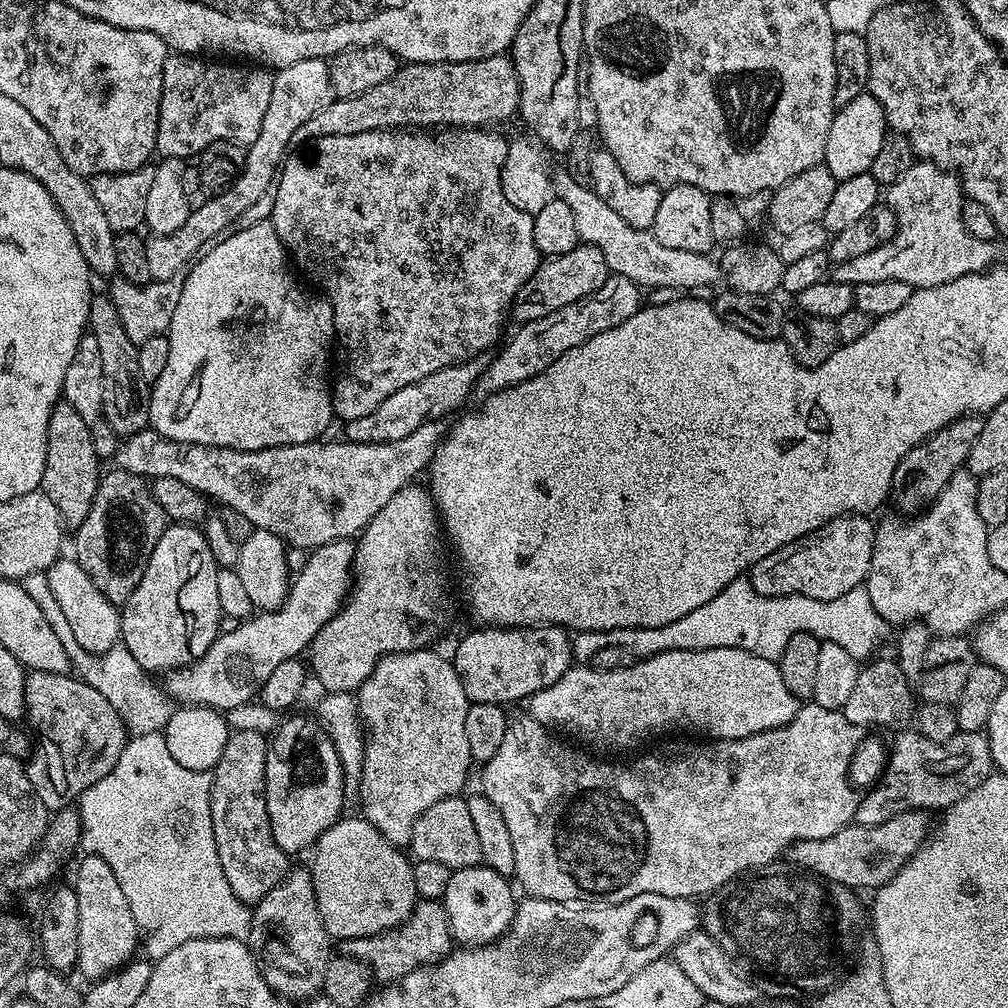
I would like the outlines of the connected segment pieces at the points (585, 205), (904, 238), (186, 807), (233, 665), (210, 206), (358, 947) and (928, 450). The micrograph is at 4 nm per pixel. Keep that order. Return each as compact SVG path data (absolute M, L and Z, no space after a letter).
M560 166L560 169L557 167L553 171L552 191L555 199L566 202L566 206L570 206L571 212L574 213L574 226L578 230L581 241L590 246L598 246L598 250L602 250L602 258L606 258L609 273L630 278L644 290L648 290L648 288L696 290L692 288L704 288L707 284L721 279L720 265L715 259L711 260L713 258L711 255L690 250L674 250L671 246L662 246L662 242L658 242L658 238L654 238L651 231L630 226L630 222L625 222L617 212L610 210L610 206L606 206L606 202L602 202L602 198L598 198L598 194L591 186L574 182L574 178L570 178L567 167Z
M928 160L914 162L902 178L898 178L886 188L886 203L896 212L896 232L886 243L870 250L870 254L861 254L859 258L850 258L850 262L842 262L831 269L831 279L843 284L858 285L862 282L906 282L915 290L929 288L946 282L954 282L954 278L962 278L966 274L985 272L987 268L999 265L1004 252L996 240L974 238L962 226L962 206L965 202L964 190L960 186L960 177L954 172L932 164Z
M163 731L142 734L141 736L133 735L127 741L125 748L121 752L121 756L116 759L114 766L99 780L94 786L90 786L80 795L78 801L78 811L81 820L81 836L79 847L85 848L83 851L90 856L102 858L102 862L106 862L106 866L110 866L110 870L114 870L114 878L118 878L118 886L122 886L122 894L126 894L126 902L130 902L130 914L134 914L134 922L138 929L139 935L142 937L142 952L147 959L155 962L166 958L166 954L170 954L170 950L174 950L174 946L182 946L182 942L190 942L198 938L234 938L235 940L247 941L248 931L252 929L252 908L247 904L243 904L234 894L234 890L230 890L230 882L226 882L226 874L222 874L222 862L218 862L218 846L214 846L214 826L210 818L210 790L212 789L212 772L199 772L198 770L186 770L186 766L178 766L178 762L174 762L174 757L170 755L170 749L166 747L166 738Z
M351 539L335 540L324 544L320 548L313 548L307 553L308 561L300 568L300 573L294 576L294 596L300 599L300 613L284 608L275 612L257 611L247 620L241 620L240 625L233 633L221 632L216 640L194 663L184 668L175 669L167 673L162 688L173 701L181 705L201 704L203 708L227 710L234 706L251 704L259 697L260 687L270 678L270 673L281 662L295 660L309 647L310 634L316 633L321 624L330 622L334 614L344 603L350 585L354 579L354 561L356 558L356 546Z
M327 59L294 62L294 66L279 69L272 81L274 90L270 90L270 107L266 110L266 118L262 118L262 131L258 133L258 138L247 145L246 162L244 169L240 171L240 177L224 192L213 194L210 202L193 208L184 225L174 230L174 234L149 235L145 239L146 259L153 280L177 279L197 259L201 249L211 245L225 230L231 229L245 210L254 206L254 202L258 202L262 194L269 192L292 144L294 130L298 130L302 122L310 122L310 118L318 114L318 110L330 106L334 99Z
M420 900L400 927L389 928L388 931L381 932L379 936L339 941L338 948L343 955L370 966L371 979L376 982L380 980L379 983L385 985L392 983L393 980L400 980L401 977L413 972L415 968L436 963L442 954L453 947L453 944L452 929L448 927L448 915L444 913L443 903L438 900Z
M980 414L958 418L947 424L940 432L935 432L933 436L914 446L914 450L910 450L910 454L906 454L902 462L898 462L898 470L894 470L892 487L898 490L895 493L896 504L901 508L901 513L915 513L936 499L939 492L950 482L953 474L967 465L968 455L978 434L982 434L983 425L984 416Z

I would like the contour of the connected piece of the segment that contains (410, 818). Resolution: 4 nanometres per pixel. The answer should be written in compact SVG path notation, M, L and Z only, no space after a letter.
M426 647L413 652L395 652L382 657L374 666L370 678L366 678L366 682L362 682L362 686L357 688L354 693L356 710L360 713L360 722L365 734L364 761L360 767L360 779L358 781L360 804L364 807L362 816L363 819L368 820L376 827L378 834L382 834L382 838L386 838L395 848L401 850L407 849L412 844L414 822L418 822L420 815L426 810L430 810L430 806L434 806L434 802L442 802L447 796L460 796L463 793L464 783L468 780L468 771L474 768L470 746L466 742L466 710L470 701L466 698L466 690L462 690L462 682L458 678L451 659L447 655L445 657L439 656L438 653L432 651L436 650Z

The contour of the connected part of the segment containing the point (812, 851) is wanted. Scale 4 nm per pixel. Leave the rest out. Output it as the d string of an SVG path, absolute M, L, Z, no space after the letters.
M924 810L903 812L878 826L866 826L855 822L847 828L830 834L830 838L797 840L788 849L786 856L798 868L818 874L830 882L838 882L853 890L881 888L886 882L906 866L908 859L920 849L920 845L930 835L929 813Z

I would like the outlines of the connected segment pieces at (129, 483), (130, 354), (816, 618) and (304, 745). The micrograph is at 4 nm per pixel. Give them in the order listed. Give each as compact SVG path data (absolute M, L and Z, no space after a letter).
M120 468L111 471L101 475L90 514L86 514L86 522L75 529L74 558L82 570L90 574L90 582L106 594L108 601L122 606L130 594L134 594L138 582L142 582L146 562L150 562L150 554L154 554L154 546L158 546L158 538L162 538L170 521L164 515L162 506L158 506L152 497L152 489L145 477Z
M93 295L88 311L87 331L98 341L98 350L102 357L102 419L121 438L145 431L150 424L150 385L144 381L138 370L138 346L130 342L130 337L126 335L126 329L118 319L118 310L114 310L111 296Z
M741 578L730 582L722 594L698 606L698 610L690 610L690 614L666 626L577 632L572 636L572 659L591 662L602 646L622 646L636 658L670 650L737 648L758 654L758 658L779 661L782 650L786 650L786 642L790 642L790 638L799 632L814 634L821 642L834 642L855 660L864 662L883 642L884 635L890 632L890 626L880 617L878 610L874 610L874 602L870 602L870 594L864 586L850 590L850 594L842 594L842 598L819 600L805 596L763 596L752 588L747 579Z
M296 714L285 715L271 733L264 775L264 797L274 842L289 854L307 853L321 834L341 819L346 785L344 767L324 725L315 715L292 715Z

